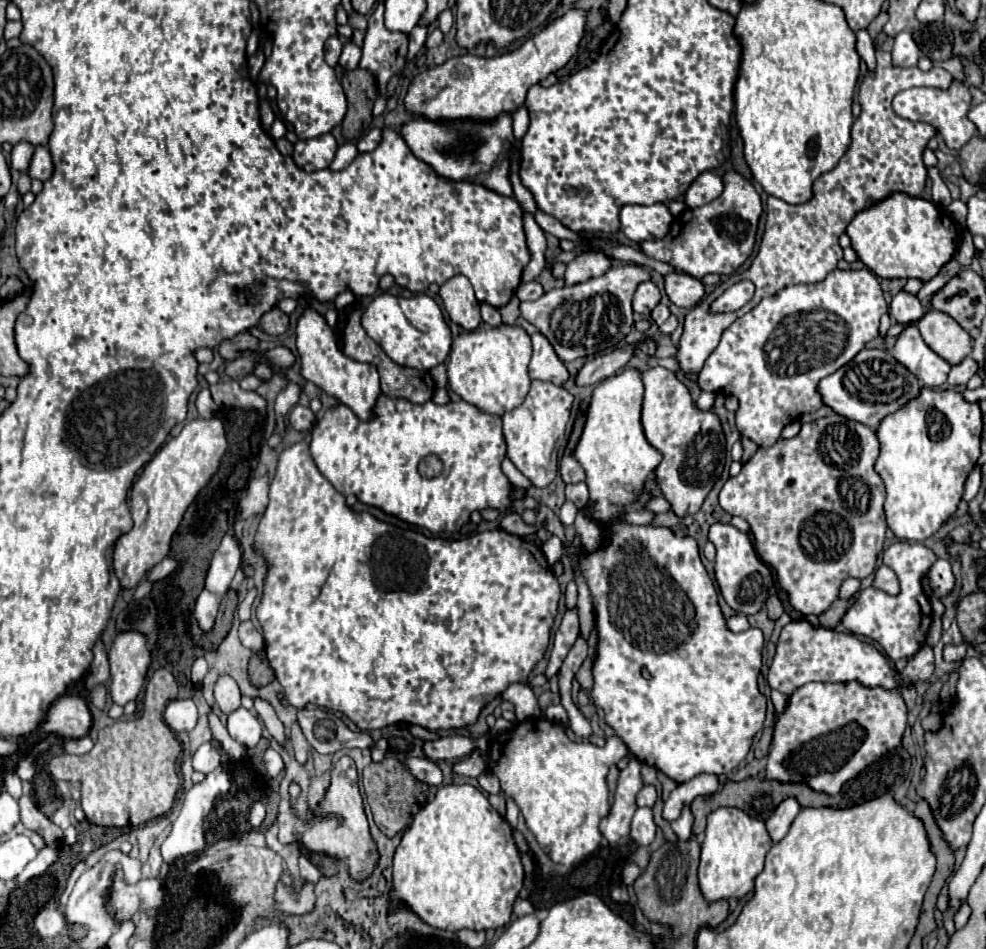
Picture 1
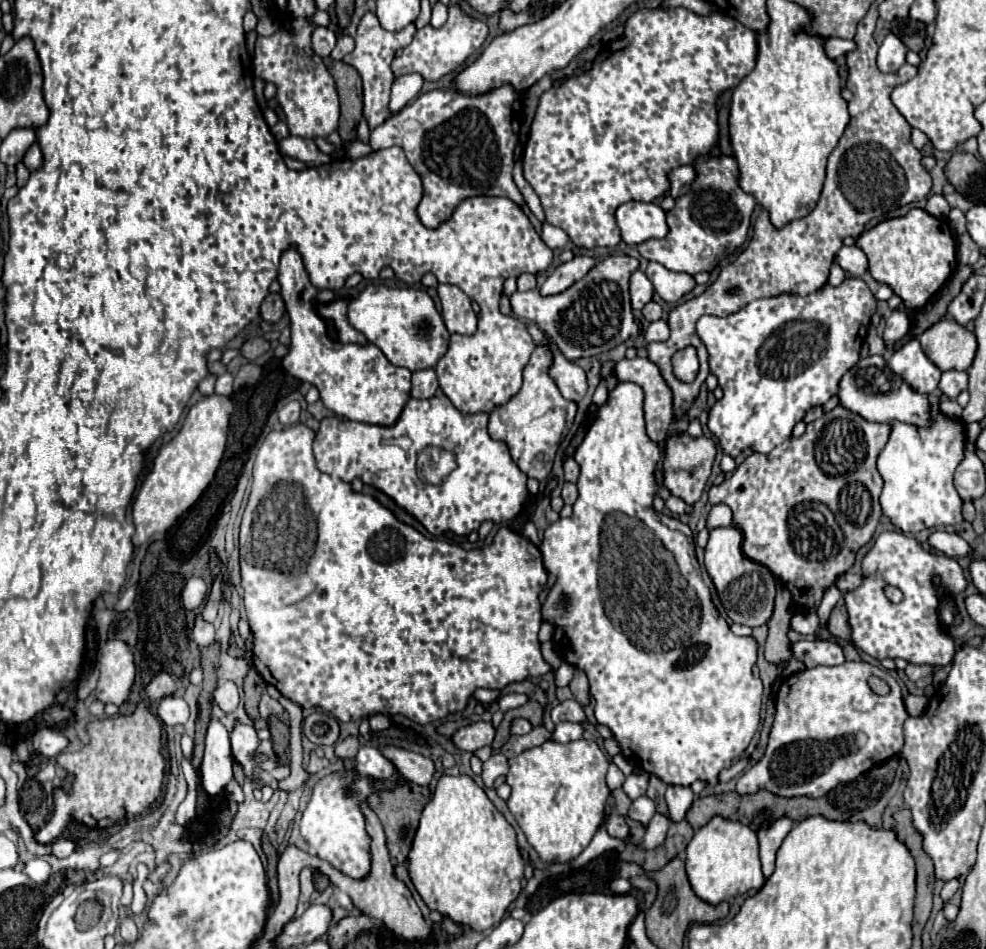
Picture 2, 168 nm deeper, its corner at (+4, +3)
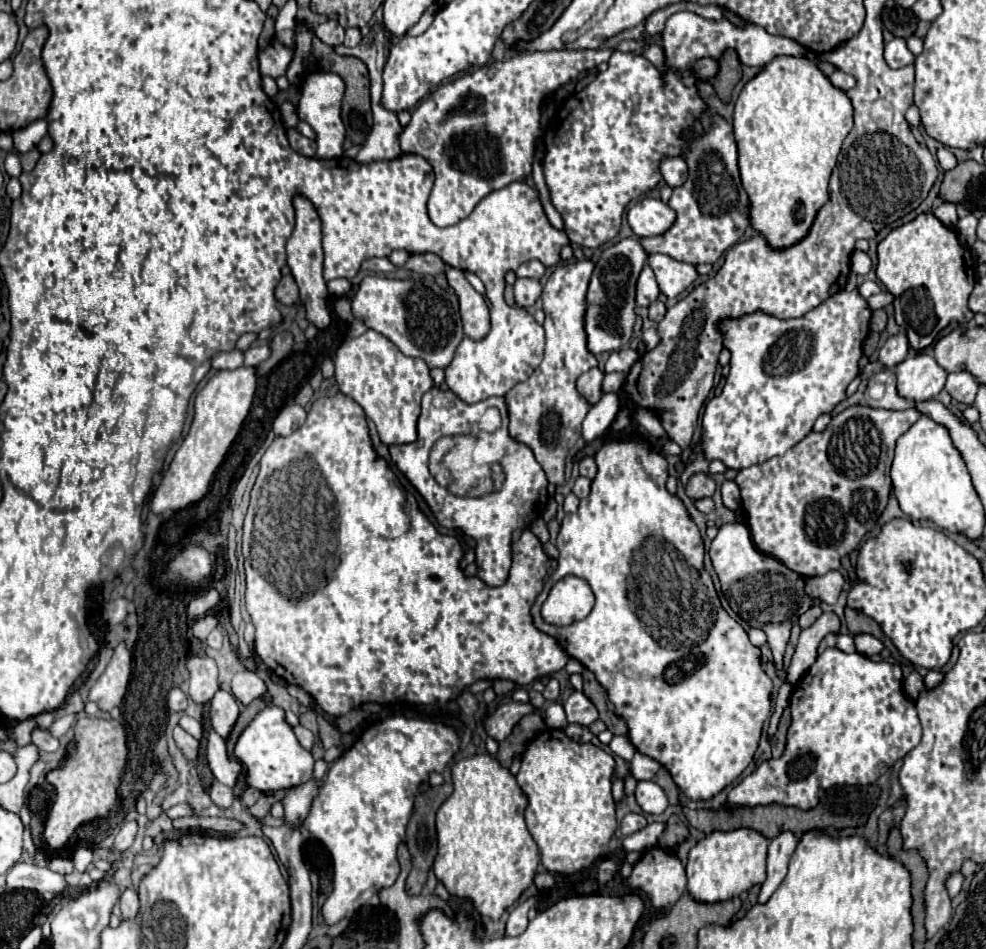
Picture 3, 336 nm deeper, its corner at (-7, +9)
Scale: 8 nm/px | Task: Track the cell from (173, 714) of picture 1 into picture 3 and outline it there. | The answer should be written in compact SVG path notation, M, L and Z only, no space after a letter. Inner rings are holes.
M174 687L174 689L168 693L168 707L170 707L170 711L174 711L174 713L186 711L186 707L188 707L188 695L186 695L182 689Z

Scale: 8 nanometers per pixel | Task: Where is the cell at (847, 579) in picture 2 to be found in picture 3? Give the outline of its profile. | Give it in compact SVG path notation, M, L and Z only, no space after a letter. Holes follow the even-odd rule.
M830 571L822 577L806 579L806 593L810 593L814 599L834 605L844 583L846 583L846 577L840 571Z

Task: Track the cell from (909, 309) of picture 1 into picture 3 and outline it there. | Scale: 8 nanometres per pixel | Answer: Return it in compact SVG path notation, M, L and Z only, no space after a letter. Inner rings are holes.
M896 333L892 337L888 337L888 341L882 345L880 349L880 361L886 369L898 365L900 361L904 361L908 357L908 351L910 351L910 345L908 345L908 337L906 333Z

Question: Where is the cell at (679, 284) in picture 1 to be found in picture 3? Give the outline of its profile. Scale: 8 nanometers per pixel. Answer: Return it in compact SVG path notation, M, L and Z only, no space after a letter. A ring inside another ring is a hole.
M650 255L648 263L650 263L650 267L652 267L654 275L656 275L660 291L666 297L678 297L698 277L694 265L676 261L676 259L668 257L668 255Z

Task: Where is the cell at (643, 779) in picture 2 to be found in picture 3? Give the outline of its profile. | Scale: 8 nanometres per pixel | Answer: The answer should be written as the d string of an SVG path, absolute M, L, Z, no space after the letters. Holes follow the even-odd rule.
M636 753L630 767L632 767L632 775L636 777L636 781L650 781L656 775L656 771L660 769L660 763L654 761L652 757Z

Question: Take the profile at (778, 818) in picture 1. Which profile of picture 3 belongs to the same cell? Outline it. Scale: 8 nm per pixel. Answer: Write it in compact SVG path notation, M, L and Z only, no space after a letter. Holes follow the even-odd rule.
M780 833L770 841L768 847L768 879L764 881L760 889L760 903L766 903L770 895L778 889L778 885L784 881L788 871L788 861L796 849L798 837L794 833Z

